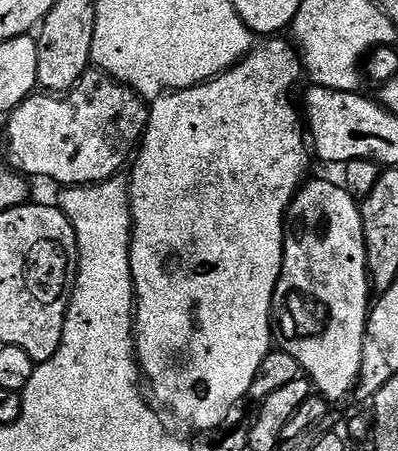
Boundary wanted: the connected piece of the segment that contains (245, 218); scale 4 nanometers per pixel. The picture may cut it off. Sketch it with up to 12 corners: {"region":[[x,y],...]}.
{"region":[[288,40],[149,105],[133,339],[217,431],[275,341],[311,145]]}

